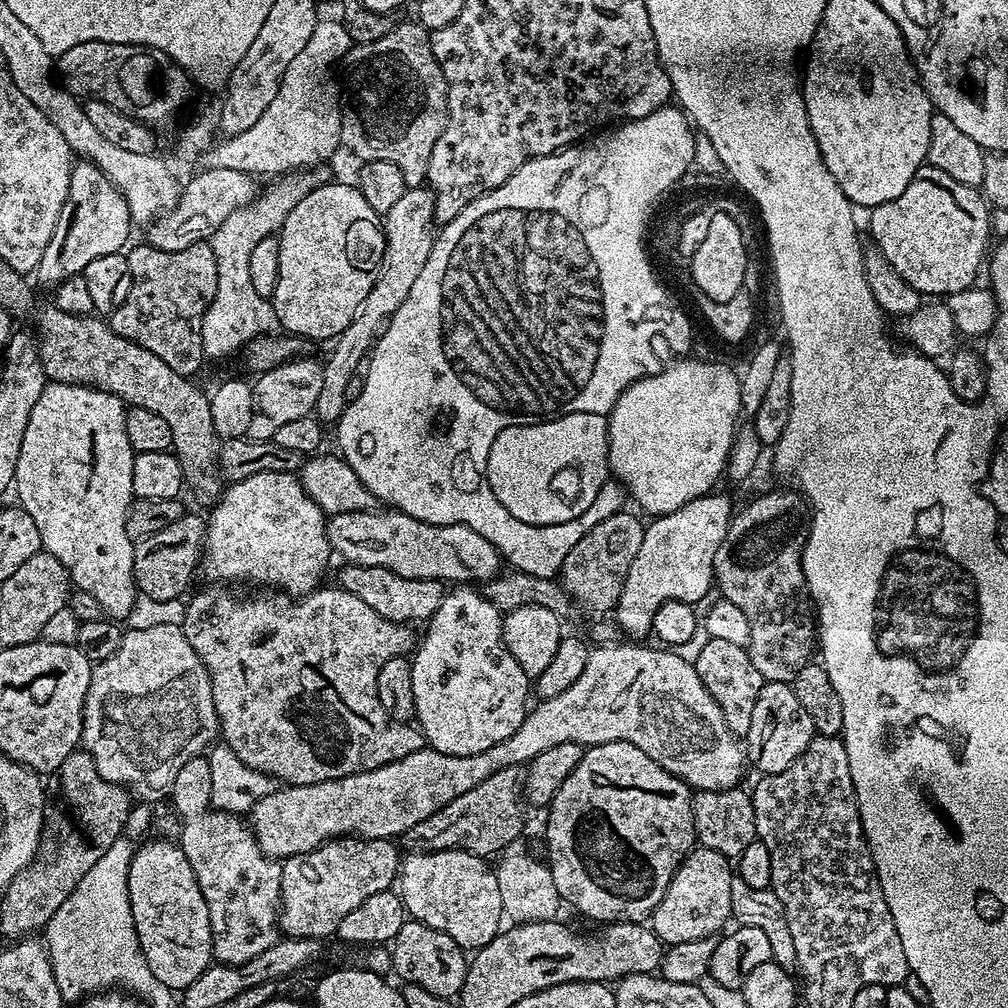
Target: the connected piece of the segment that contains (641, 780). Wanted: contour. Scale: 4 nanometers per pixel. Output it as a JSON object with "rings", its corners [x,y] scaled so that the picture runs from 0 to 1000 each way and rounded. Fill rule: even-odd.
{"rings":[[[601,736],[600,738],[586,739],[580,745],[579,751],[569,760],[569,764],[558,776],[554,788],[550,793],[544,806],[544,849],[542,856],[548,864],[550,879],[554,879],[554,887],[561,898],[568,897],[579,909],[584,909],[591,915],[639,915],[646,910],[647,904],[657,895],[673,859],[679,854],[680,849],[687,844],[691,836],[690,820],[687,811],[687,792],[688,786],[673,770],[667,770],[649,752],[637,748],[633,740],[625,740],[625,736]]]}

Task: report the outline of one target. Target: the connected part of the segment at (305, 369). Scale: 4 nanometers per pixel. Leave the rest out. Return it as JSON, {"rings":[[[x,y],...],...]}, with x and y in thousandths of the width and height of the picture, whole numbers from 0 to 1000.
{"rings":[[[306,356],[287,357],[286,360],[269,365],[267,369],[257,370],[253,374],[252,400],[245,436],[269,438],[276,423],[281,423],[283,419],[292,419],[292,415],[311,412],[315,390],[319,387],[321,366],[316,356]]]}

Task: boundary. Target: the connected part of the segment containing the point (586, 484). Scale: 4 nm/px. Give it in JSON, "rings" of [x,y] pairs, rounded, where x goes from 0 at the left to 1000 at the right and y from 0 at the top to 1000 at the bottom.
{"rings":[[[569,408],[557,410],[537,417],[509,419],[496,428],[487,440],[483,452],[483,476],[491,493],[502,503],[510,514],[526,521],[553,521],[567,515],[570,505],[562,503],[561,496],[548,484],[552,468],[571,462],[576,464],[575,482],[579,491],[589,494],[597,482],[604,477],[603,463],[603,418],[600,412],[592,409]]]}

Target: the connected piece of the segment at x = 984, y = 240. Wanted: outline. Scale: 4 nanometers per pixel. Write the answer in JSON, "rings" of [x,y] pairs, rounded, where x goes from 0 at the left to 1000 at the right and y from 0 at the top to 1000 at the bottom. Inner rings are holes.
{"rings":[[[915,165],[909,170],[899,188],[891,192],[891,196],[875,200],[864,207],[865,234],[869,237],[866,239],[879,260],[883,260],[886,268],[906,288],[921,296],[938,296],[969,281],[968,269],[971,266],[973,269],[978,258],[978,247],[981,245],[980,210],[982,211],[981,203],[969,188],[954,185],[954,181],[946,181],[946,177],[942,177],[942,173],[935,173],[935,169]]]}

